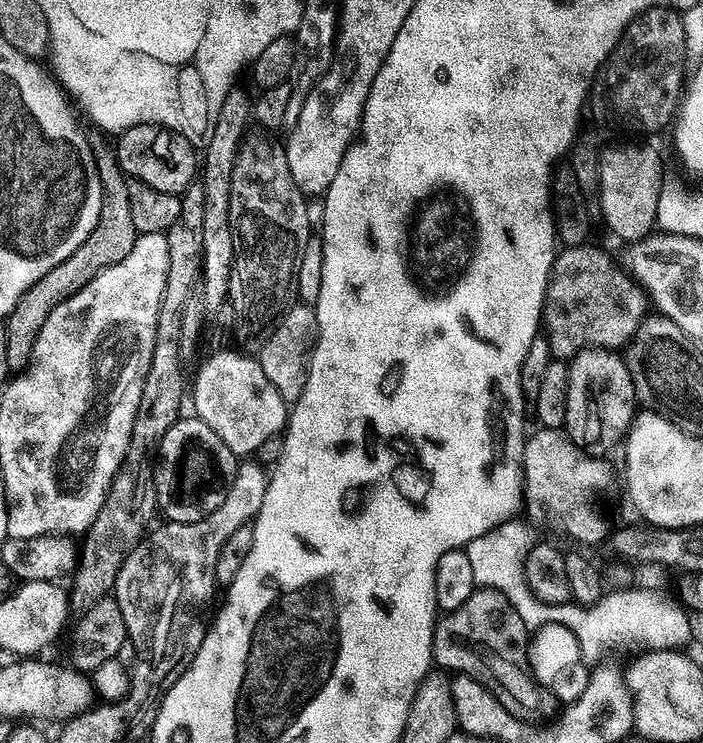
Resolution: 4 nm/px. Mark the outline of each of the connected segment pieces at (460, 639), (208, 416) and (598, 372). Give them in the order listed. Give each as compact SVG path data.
M477 587L462 606L437 619L431 638L432 658L441 669L463 674L486 686L512 716L544 716L551 710L553 701L546 698L529 671L530 629L523 624L506 594L498 589Z
M235 351L216 352L197 370L196 381L193 384L191 381L190 384L190 400L192 396L192 404L196 407L193 408L195 415L199 416L202 422L206 422L206 426L210 426L210 430L214 430L214 434L218 434L218 438L222 438L222 442L226 442L226 446L230 446L230 450L235 452L237 457L244 458L247 457L244 456L247 452L248 455L257 452L262 442L266 442L266 438L281 435L285 431L290 408L278 394L278 390L274 390L270 378L262 374L259 359L255 355Z
M583 348L576 353L568 366L568 389L566 390L566 418L563 431L579 448L589 454L604 454L607 448L619 445L625 439L626 433L632 427L638 411L638 401L634 382L630 378L630 370L624 365L623 355L611 348Z

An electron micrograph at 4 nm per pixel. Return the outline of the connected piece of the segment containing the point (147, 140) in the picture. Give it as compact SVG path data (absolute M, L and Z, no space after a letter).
M139 124L133 128L119 133L117 144L114 144L116 161L120 163L125 177L146 182L148 186L154 186L154 190L183 194L198 176L198 150L181 132L172 132L168 128L162 128L159 124Z

